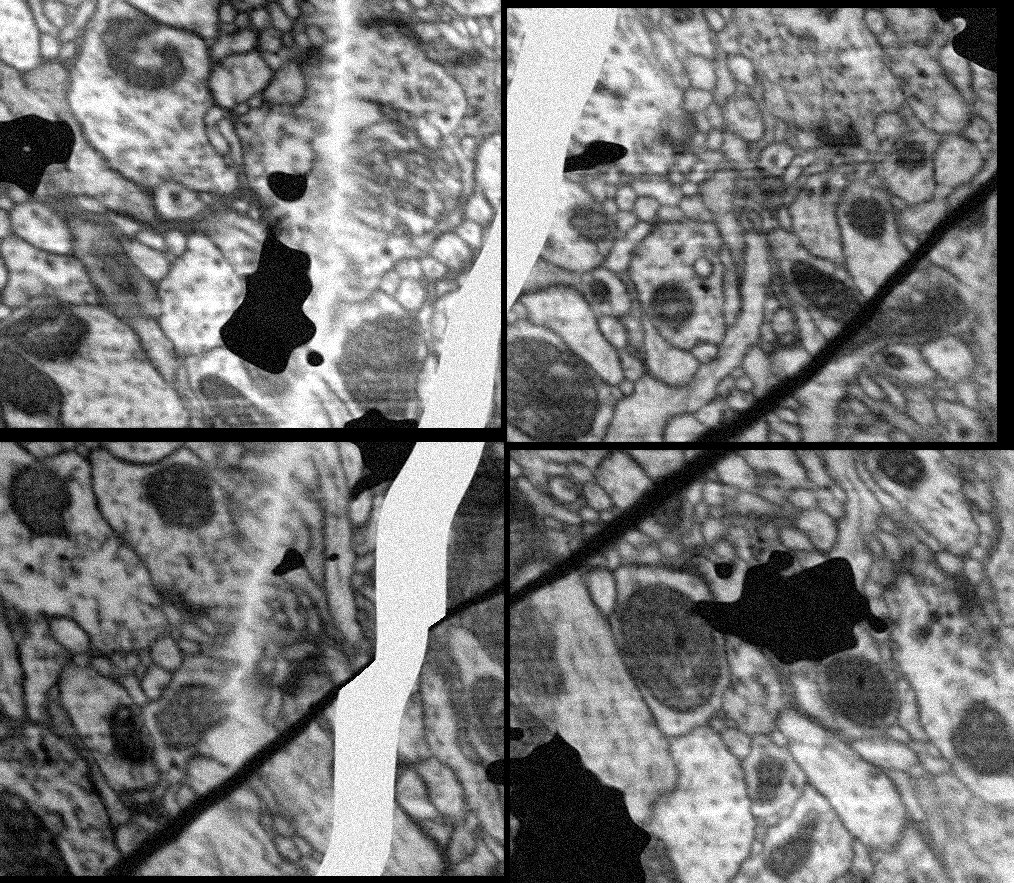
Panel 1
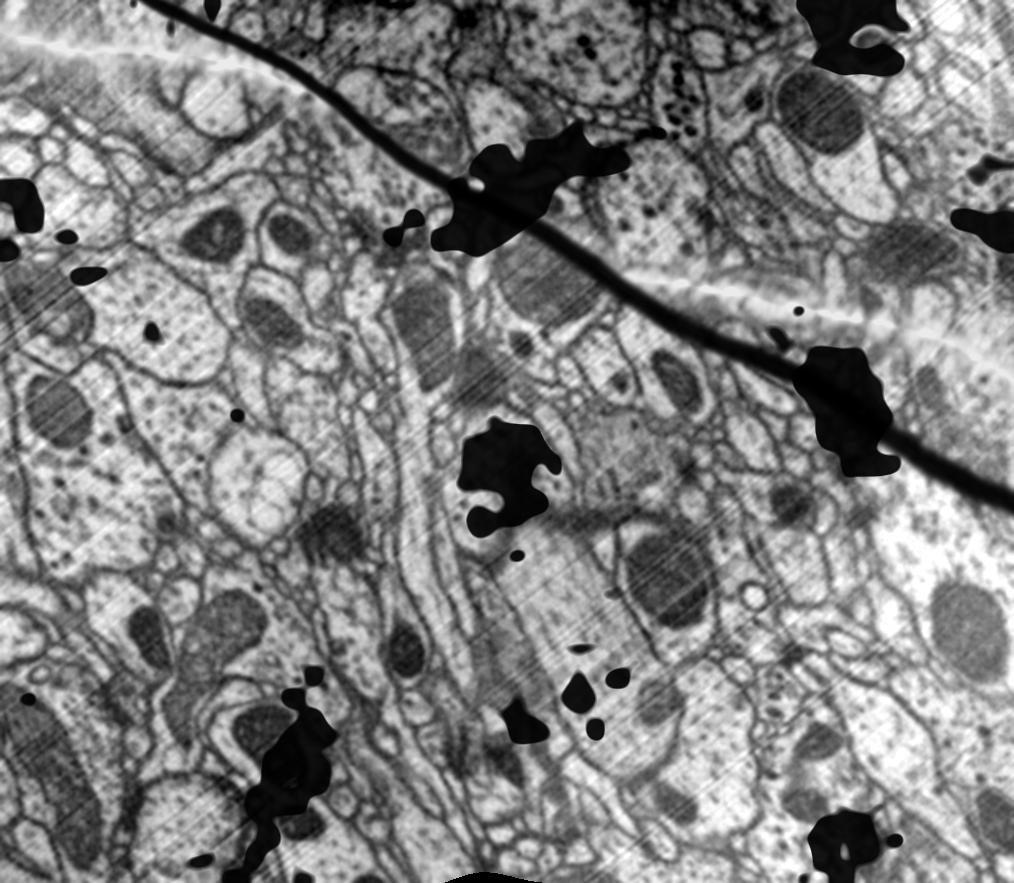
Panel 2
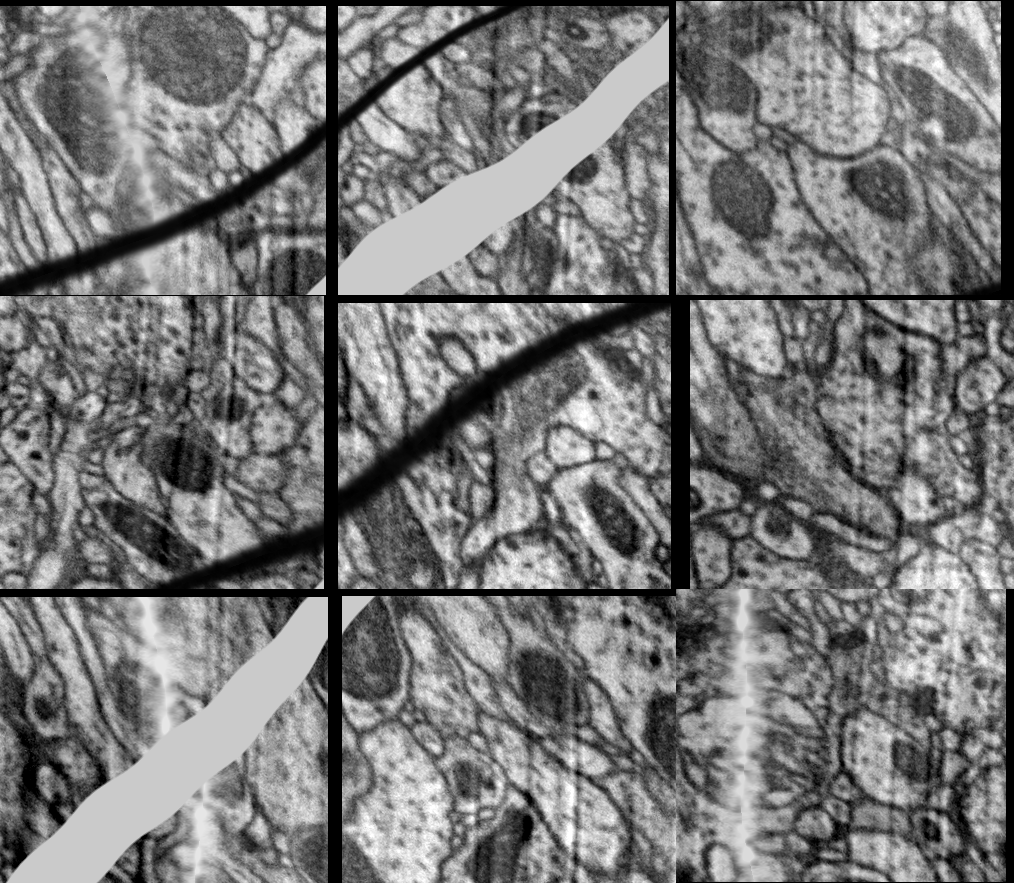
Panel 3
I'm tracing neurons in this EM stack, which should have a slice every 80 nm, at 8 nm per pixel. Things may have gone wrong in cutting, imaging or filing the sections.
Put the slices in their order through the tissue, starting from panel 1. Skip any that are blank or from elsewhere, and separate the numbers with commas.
1, 3, 2

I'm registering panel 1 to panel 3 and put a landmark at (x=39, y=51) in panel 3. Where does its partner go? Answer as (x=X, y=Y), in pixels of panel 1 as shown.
(x=342, y=327)

